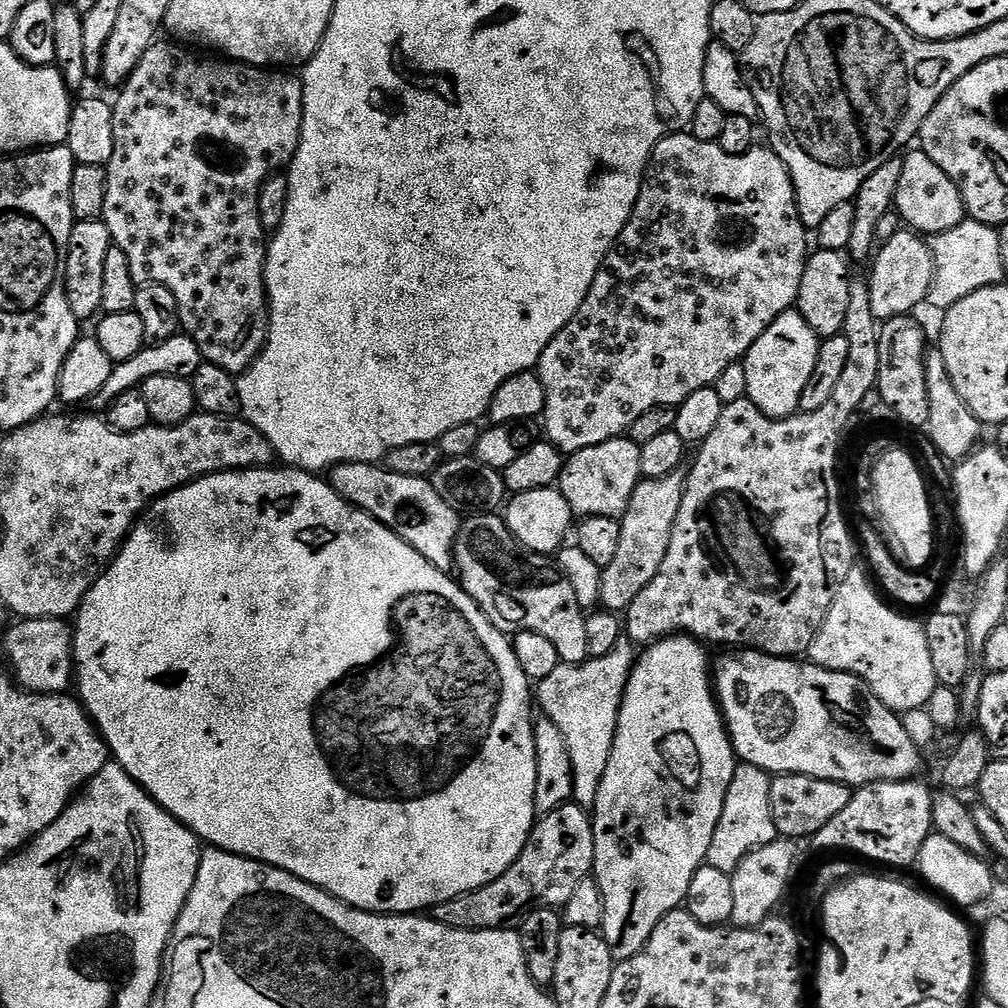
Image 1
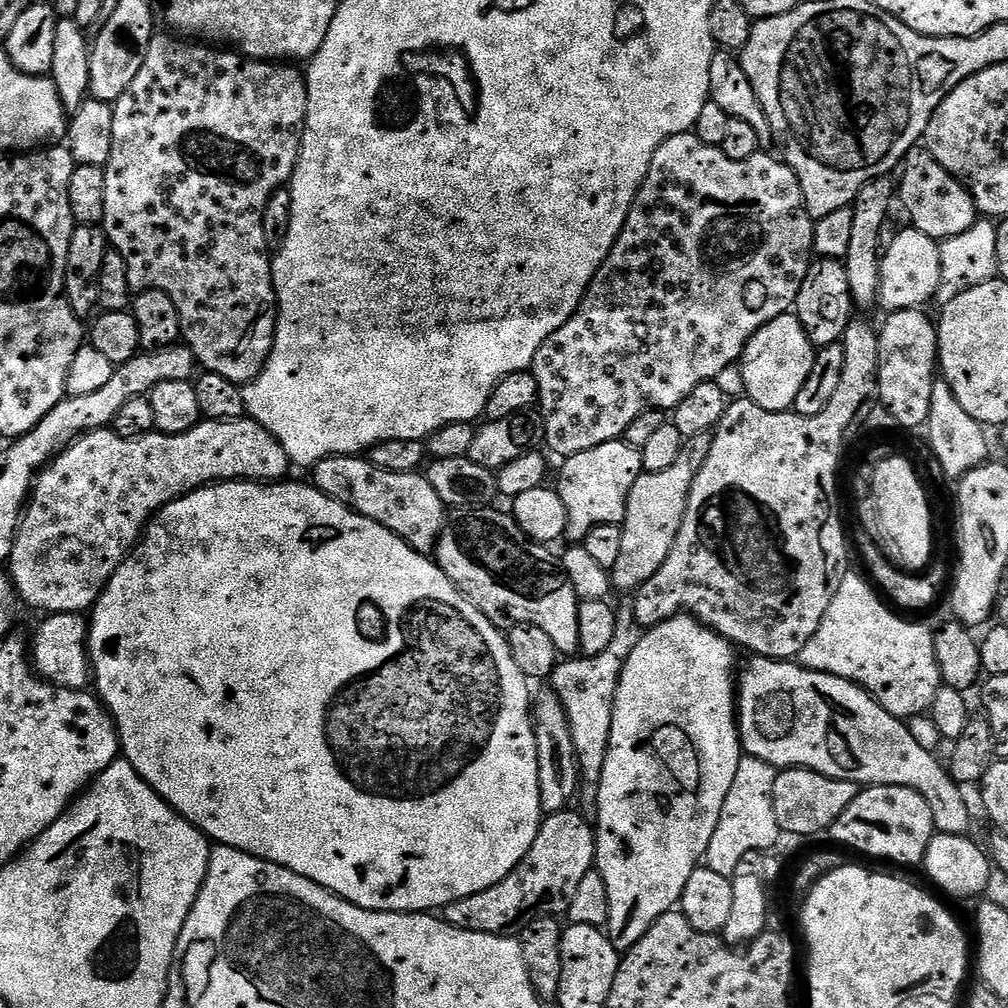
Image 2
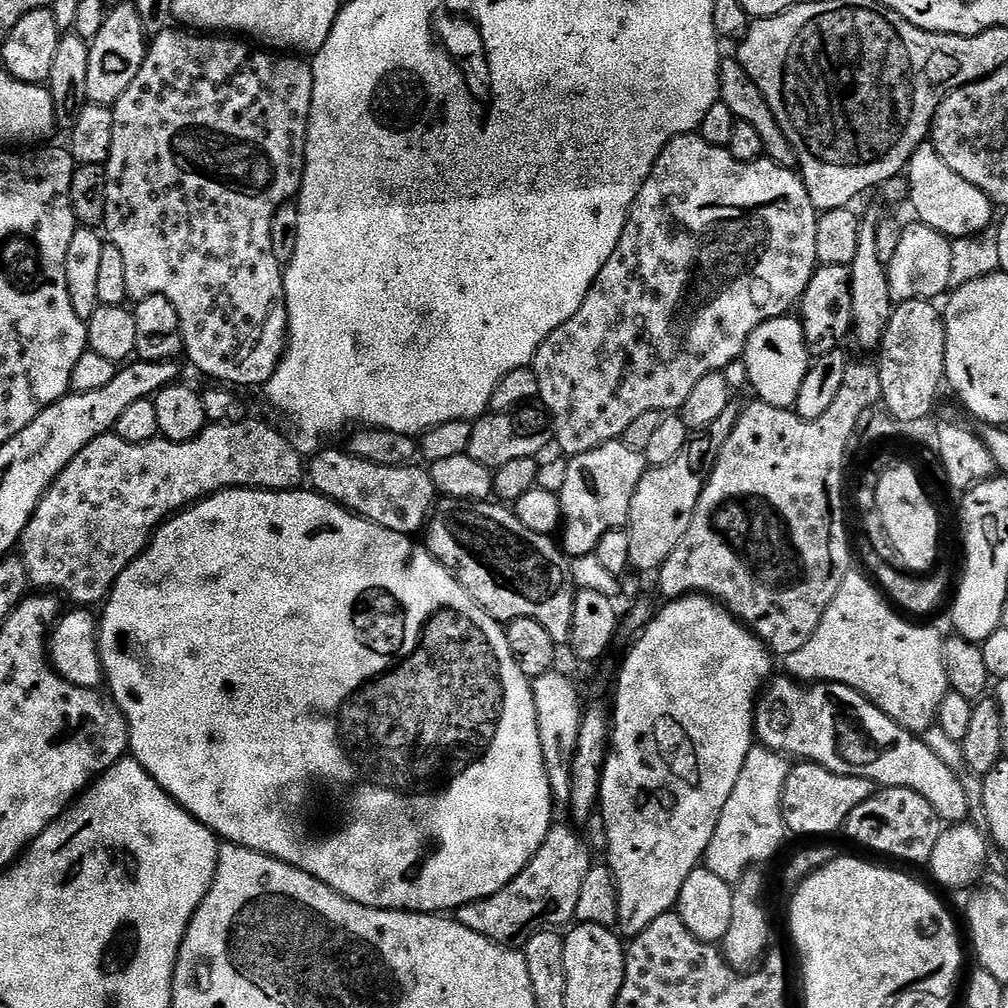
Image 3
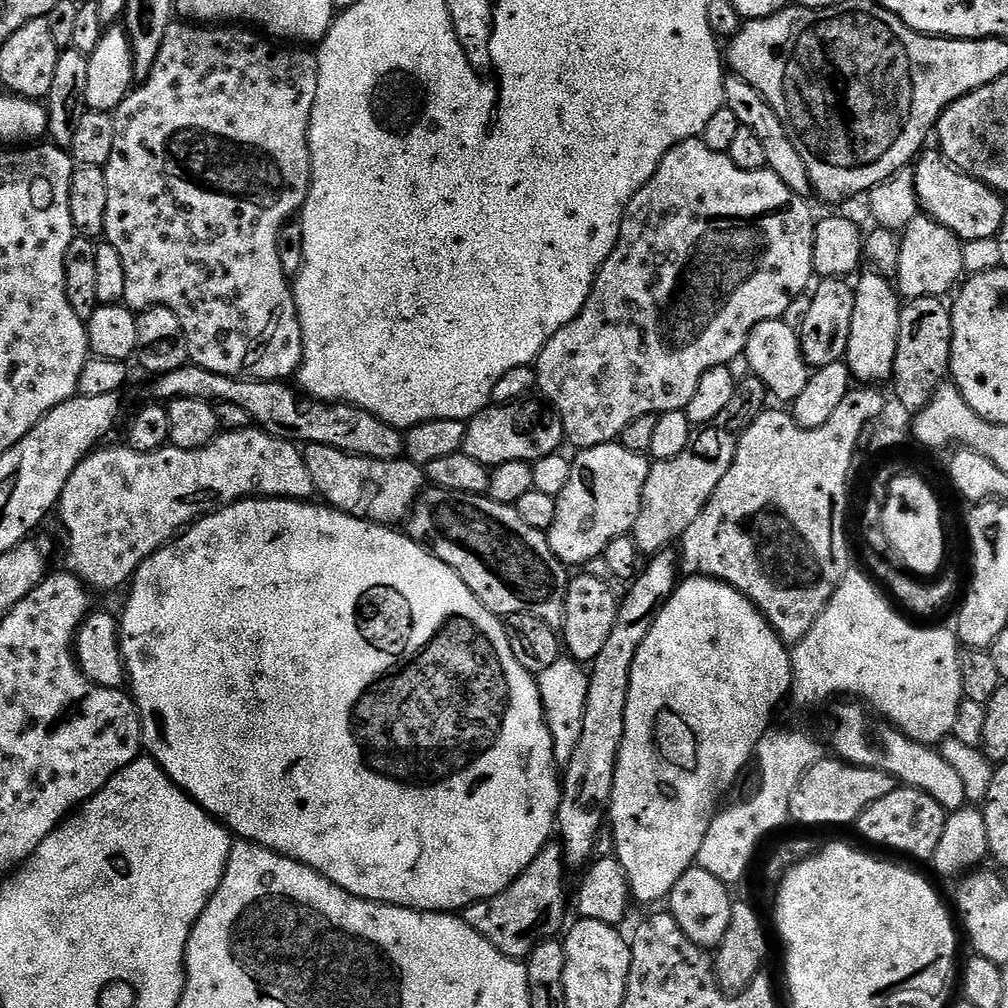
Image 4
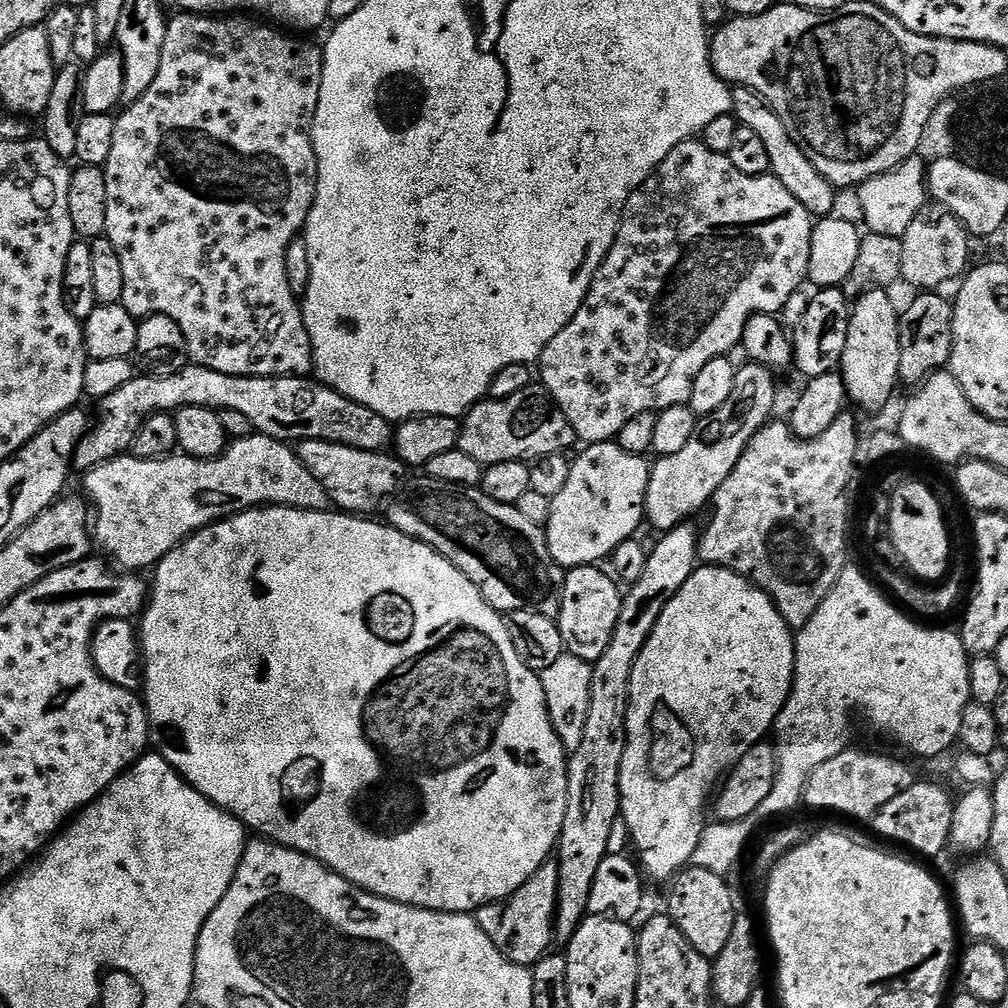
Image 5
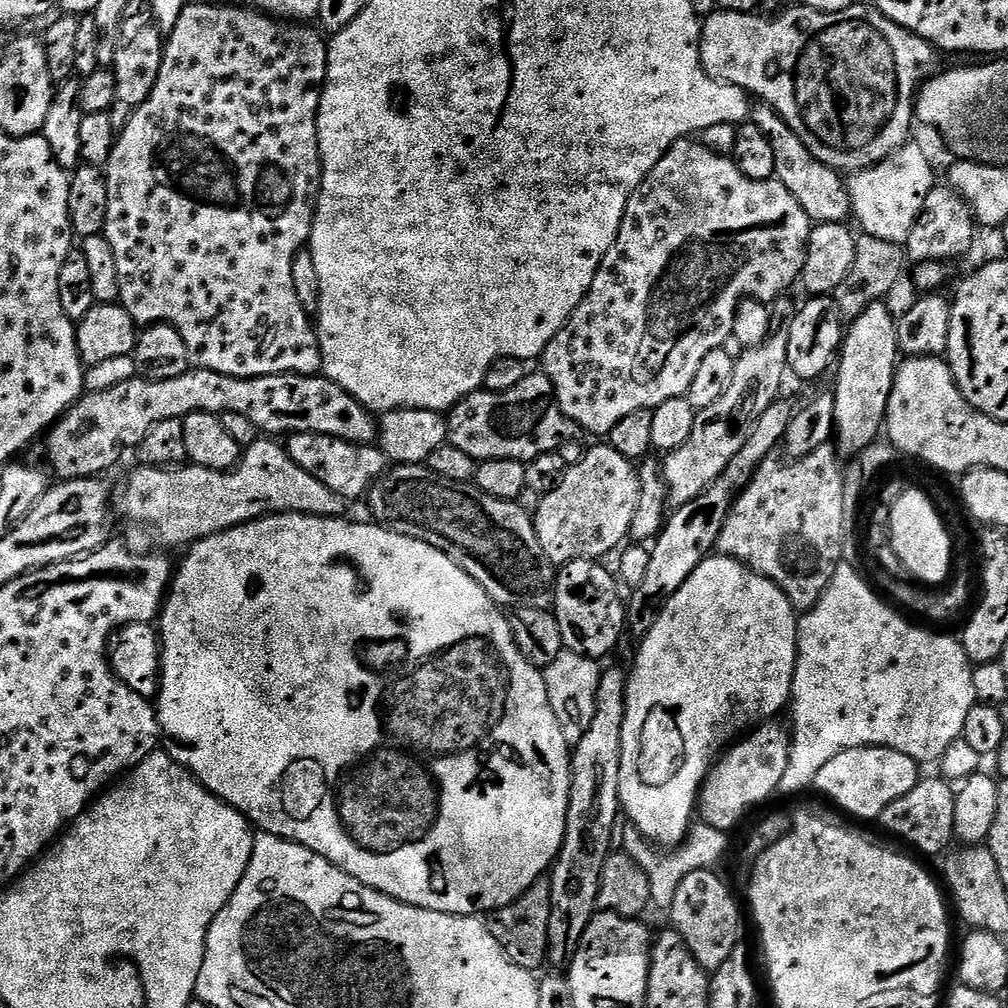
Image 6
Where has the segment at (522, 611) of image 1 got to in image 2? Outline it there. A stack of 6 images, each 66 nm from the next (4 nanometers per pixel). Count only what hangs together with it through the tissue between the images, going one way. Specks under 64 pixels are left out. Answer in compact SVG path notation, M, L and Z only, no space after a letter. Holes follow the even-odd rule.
M495 507L466 508L451 513L444 525L444 533L436 544L434 559L440 568L454 582L454 586L470 603L490 622L501 630L516 627L518 624L533 624L538 630L546 630L561 657L572 658L579 653L578 642L578 610L580 601L576 599L576 591L570 578L563 572L558 563L558 556L547 544L537 544L526 535L507 511L495 512Z

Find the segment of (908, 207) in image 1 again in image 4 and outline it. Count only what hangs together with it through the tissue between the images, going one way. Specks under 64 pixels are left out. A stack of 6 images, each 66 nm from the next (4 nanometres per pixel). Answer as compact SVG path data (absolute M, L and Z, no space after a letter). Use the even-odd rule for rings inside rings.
M921 151L912 168L916 202L923 215L933 216L962 242L991 236L999 237L1000 227L1006 219L1005 197L990 186L978 182L973 176L953 168L939 151L928 151Z

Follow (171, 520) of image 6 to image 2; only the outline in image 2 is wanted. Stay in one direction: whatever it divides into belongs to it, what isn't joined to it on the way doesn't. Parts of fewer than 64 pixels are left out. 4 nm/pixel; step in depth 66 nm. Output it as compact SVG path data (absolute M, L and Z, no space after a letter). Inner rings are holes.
M251 418L201 419L182 434L153 430L138 438L122 438L108 428L85 432L40 469L16 530L12 553L8 555L7 575L17 597L32 608L41 608L41 613L87 613L103 594L120 563L139 544L149 520L159 508L221 480L279 482L289 475L288 468L290 461L278 438Z

